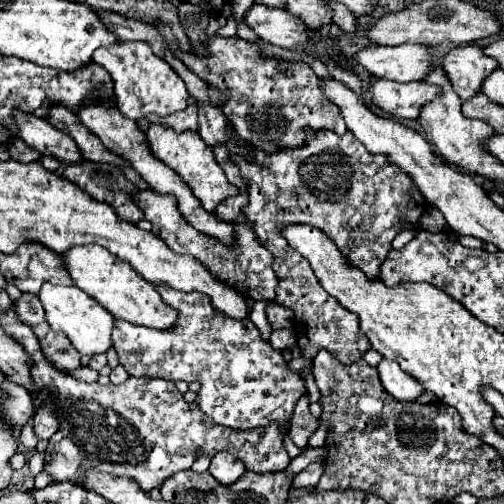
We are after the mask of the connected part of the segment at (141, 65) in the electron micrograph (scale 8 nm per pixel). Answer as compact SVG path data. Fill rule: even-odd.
M116 42L102 46L94 52L94 62L104 66L114 82L114 94L118 110L132 120L142 120L150 114L168 116L188 106L188 90L182 78L172 70L168 62L162 62L146 42Z

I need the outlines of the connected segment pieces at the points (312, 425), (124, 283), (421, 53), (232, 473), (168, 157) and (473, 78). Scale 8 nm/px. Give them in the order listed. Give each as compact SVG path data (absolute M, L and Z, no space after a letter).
M304 394L294 408L294 416L290 420L290 438L298 448L304 448L308 444L308 438L318 428L318 420L308 410L308 394Z
M74 246L68 254L62 254L62 266L70 274L72 282L84 290L90 298L98 300L114 318L126 320L136 326L166 330L172 328L176 322L176 310L164 304L160 294L154 290L150 282L146 282L140 274L136 274L128 262L122 262L114 254L110 254L102 246Z
M402 44L402 46L368 46L356 52L354 60L362 64L376 78L396 82L418 82L434 66L430 46Z
M218 452L210 462L210 474L222 484L232 484L244 474L244 470L244 464L226 452Z
M150 124L146 130L146 138L148 138L152 154L158 160L162 160L166 166L170 166L174 172L180 174L180 178L190 186L192 194L200 200L200 204L204 206L206 212L212 212L220 202L224 202L226 198L236 196L240 192L234 184L228 182L226 174L222 172L222 168L214 160L212 150L206 150L206 142L202 142L202 138L198 138L198 132L186 130L186 132L178 134L168 126Z
M468 44L468 46L458 46L448 50L442 58L442 68L448 74L454 92L462 100L468 100L480 90L482 80L492 70L498 68L498 62L486 56L480 46Z

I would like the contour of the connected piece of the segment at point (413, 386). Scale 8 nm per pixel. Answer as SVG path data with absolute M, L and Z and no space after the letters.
M382 360L378 366L378 374L382 380L384 390L398 402L406 402L406 400L416 400L424 388L420 386L420 382L416 382L414 378L406 376L404 370L400 370L400 366L392 360Z

